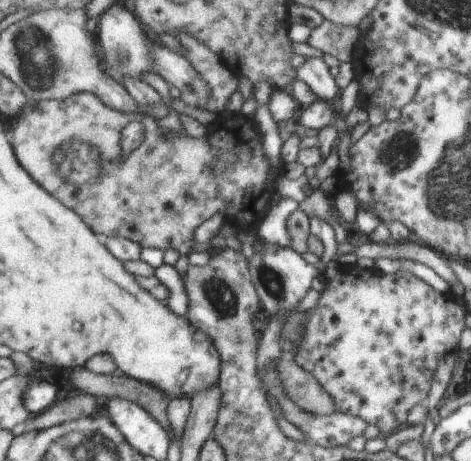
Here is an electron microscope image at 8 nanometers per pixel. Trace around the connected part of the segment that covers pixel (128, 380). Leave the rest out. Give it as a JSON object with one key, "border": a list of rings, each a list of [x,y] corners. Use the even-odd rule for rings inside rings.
{"border":[[[86,366],[76,369],[70,376],[70,382],[81,393],[95,395],[99,399],[103,396],[108,399],[127,398],[131,402],[139,403],[167,428],[167,434],[171,434],[166,414],[168,400],[163,392],[159,388],[151,386],[151,383],[125,374],[122,376],[100,375],[91,372]]]}

